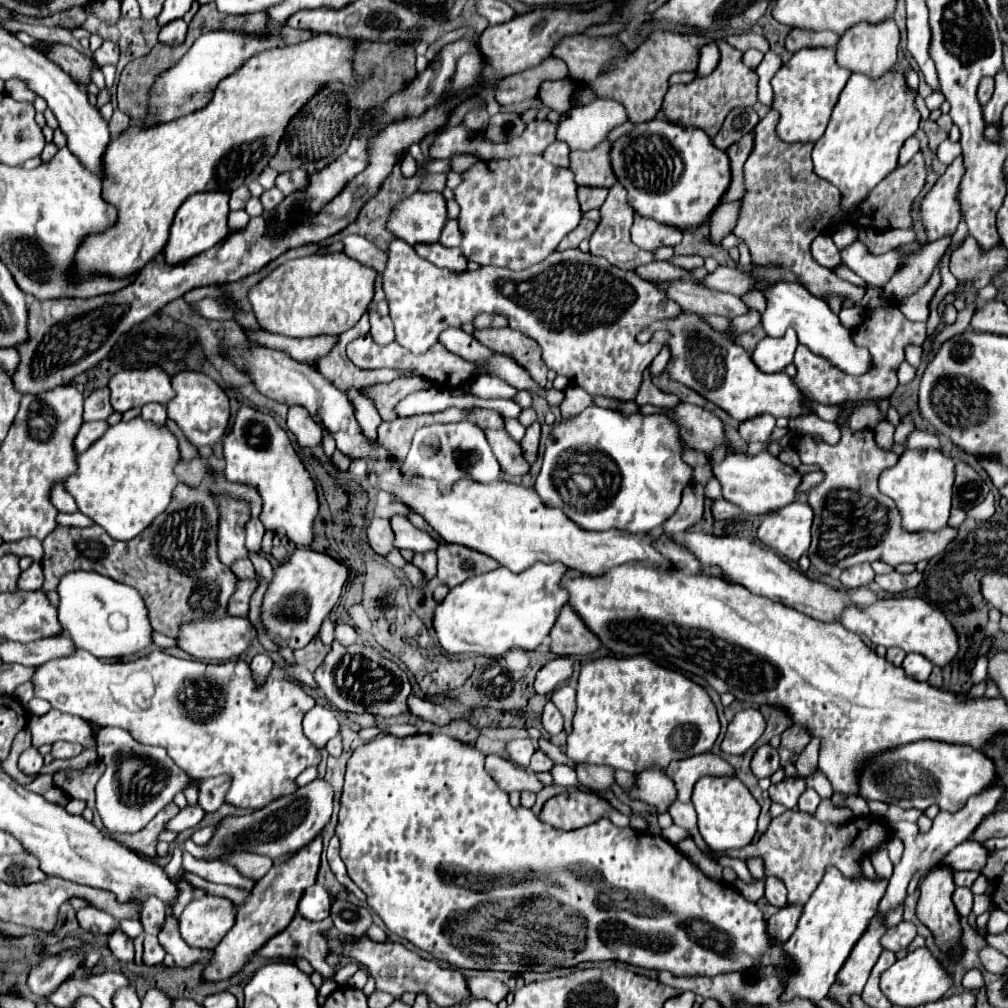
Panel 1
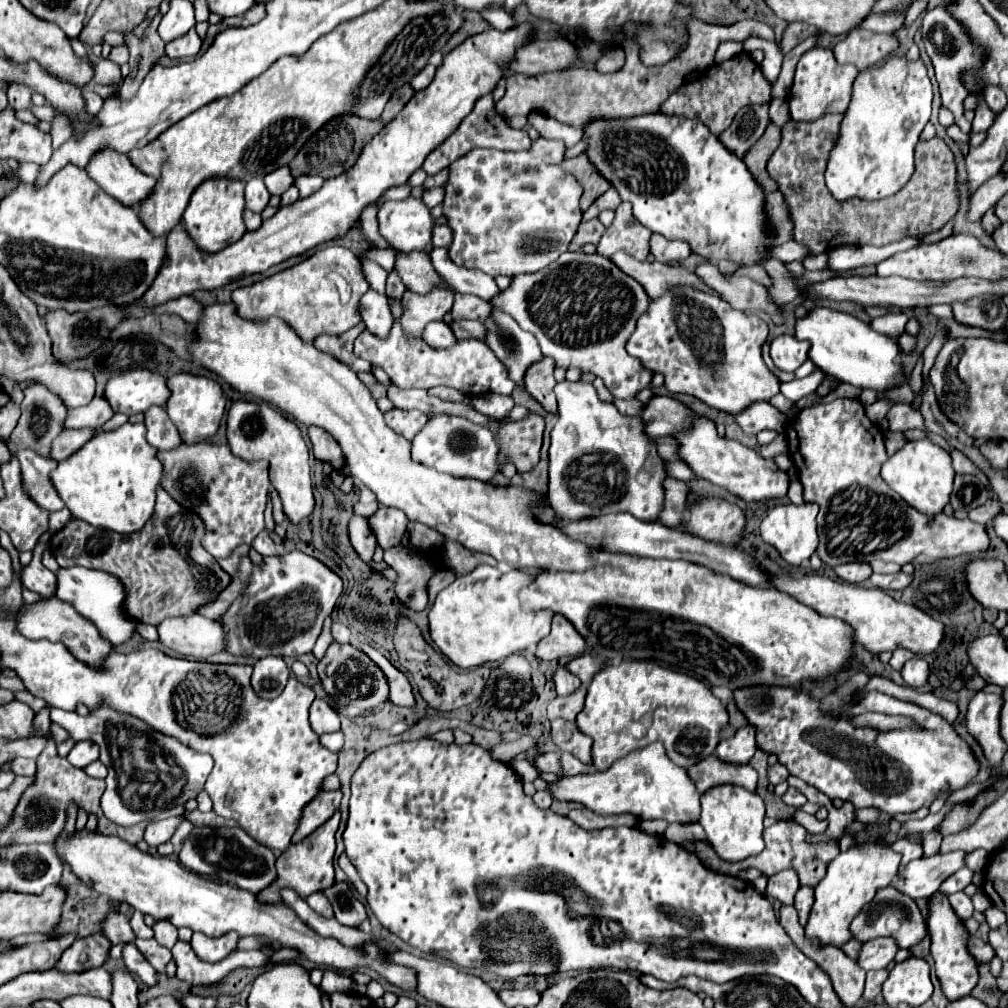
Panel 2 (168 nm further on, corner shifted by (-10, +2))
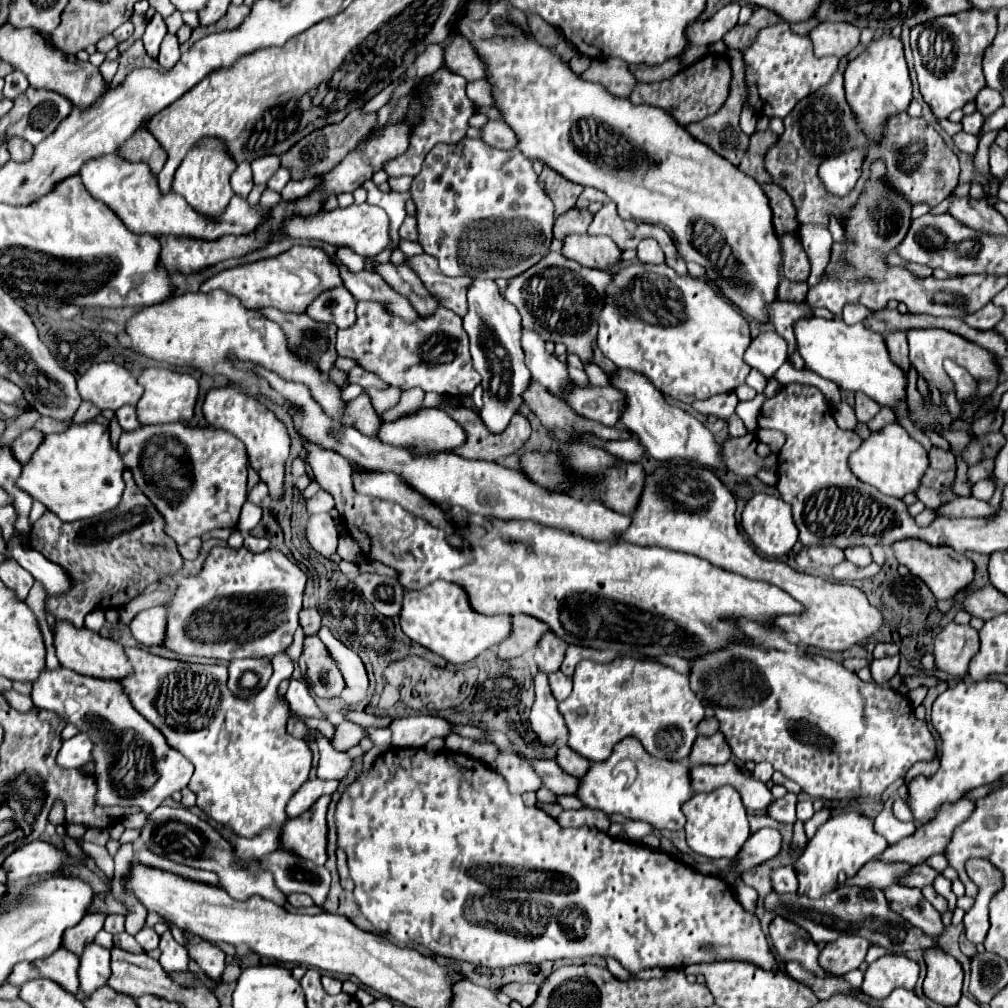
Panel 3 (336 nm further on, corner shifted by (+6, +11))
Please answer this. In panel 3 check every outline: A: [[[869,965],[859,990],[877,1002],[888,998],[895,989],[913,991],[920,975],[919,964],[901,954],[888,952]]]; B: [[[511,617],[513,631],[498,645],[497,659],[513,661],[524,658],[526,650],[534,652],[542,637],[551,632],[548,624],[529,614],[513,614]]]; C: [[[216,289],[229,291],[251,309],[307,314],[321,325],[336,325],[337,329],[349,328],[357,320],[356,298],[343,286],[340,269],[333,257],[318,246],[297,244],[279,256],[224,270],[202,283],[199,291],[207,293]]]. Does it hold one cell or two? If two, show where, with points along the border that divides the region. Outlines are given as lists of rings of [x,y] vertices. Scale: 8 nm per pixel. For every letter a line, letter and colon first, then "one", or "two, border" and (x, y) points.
A: one
B: one
C: two, border (342, 285), (323, 292), (306, 309), (305, 313)

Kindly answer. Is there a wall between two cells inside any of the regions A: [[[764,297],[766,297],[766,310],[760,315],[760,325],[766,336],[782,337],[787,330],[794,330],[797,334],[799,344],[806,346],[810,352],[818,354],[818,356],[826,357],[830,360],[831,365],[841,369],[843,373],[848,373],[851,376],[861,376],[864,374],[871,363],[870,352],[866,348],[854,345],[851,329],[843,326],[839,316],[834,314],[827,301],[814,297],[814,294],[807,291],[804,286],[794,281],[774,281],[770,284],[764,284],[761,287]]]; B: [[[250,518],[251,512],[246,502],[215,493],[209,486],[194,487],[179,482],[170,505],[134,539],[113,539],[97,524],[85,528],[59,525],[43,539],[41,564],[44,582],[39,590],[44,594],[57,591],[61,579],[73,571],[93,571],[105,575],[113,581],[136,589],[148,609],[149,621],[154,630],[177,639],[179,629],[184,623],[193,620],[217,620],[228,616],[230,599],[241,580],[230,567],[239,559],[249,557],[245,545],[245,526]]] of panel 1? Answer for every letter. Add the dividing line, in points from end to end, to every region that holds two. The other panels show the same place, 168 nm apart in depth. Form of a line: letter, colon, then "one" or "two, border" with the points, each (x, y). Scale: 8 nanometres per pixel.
A: one
B: two, border (215, 493), (219, 513), (217, 557), (229, 567)

